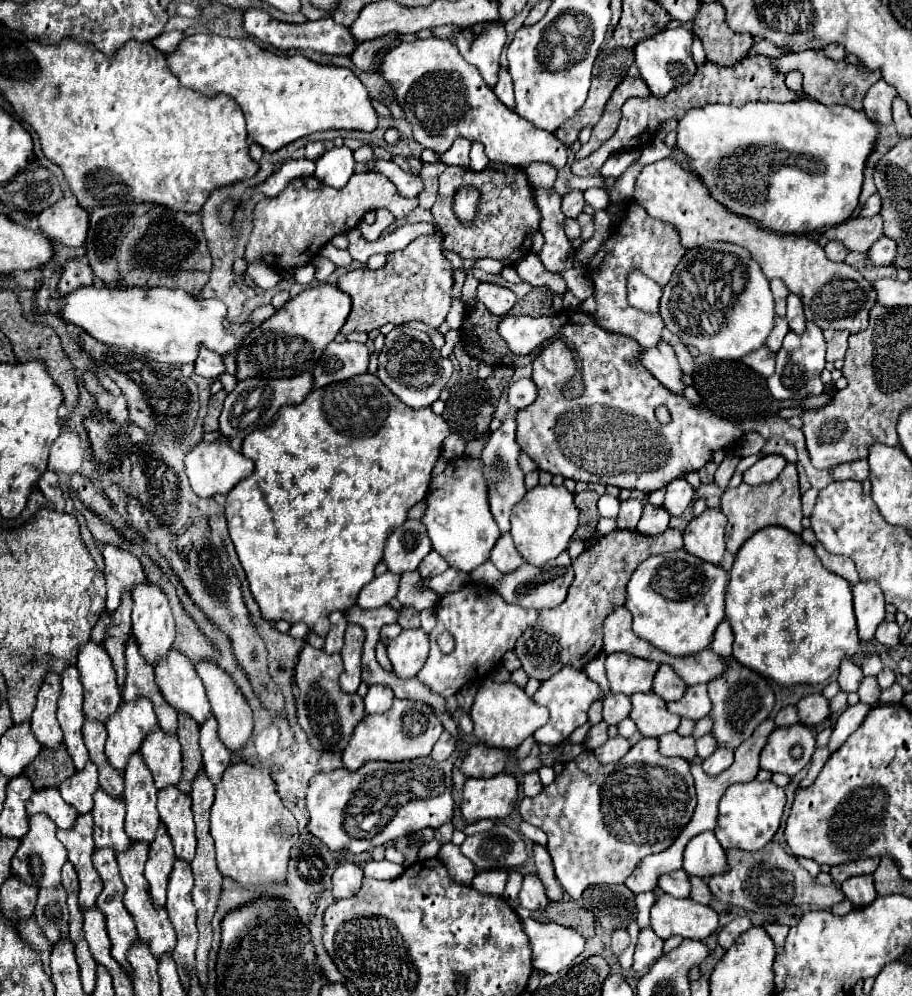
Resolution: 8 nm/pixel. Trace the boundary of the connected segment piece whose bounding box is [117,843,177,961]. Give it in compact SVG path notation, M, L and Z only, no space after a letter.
M133 843L125 853L119 853L117 855L117 861L119 861L119 871L121 871L121 879L127 887L125 891L125 907L127 911L133 915L135 919L135 927L137 927L137 933L139 933L139 939L143 939L143 943L147 943L151 955L159 961L161 955L173 955L173 949L175 949L175 931L171 927L171 921L167 917L167 911L159 905L155 905L149 897L149 891L147 891L147 879L143 877L143 867L147 863L147 855L149 855L149 845L145 843Z

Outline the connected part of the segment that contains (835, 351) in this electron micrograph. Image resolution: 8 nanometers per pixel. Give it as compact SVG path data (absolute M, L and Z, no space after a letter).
M823 331L825 335L825 343L827 343L827 361L829 363L835 363L837 359L843 359L845 357L845 351L847 351L847 337L849 337L849 331Z

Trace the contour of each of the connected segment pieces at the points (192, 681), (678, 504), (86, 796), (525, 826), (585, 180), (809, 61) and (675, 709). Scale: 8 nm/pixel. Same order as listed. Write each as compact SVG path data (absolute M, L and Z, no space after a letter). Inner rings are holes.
M169 649L163 663L155 667L155 681L163 699L177 711L191 715L197 725L203 725L211 713L203 681L195 675L195 665L175 649Z
M675 479L665 489L667 489L667 493L665 493L663 507L669 511L669 515L681 517L683 511L691 505L691 499L695 495L693 487L685 479Z
M89 761L83 771L77 771L73 777L63 781L59 793L71 807L75 807L77 815L85 815L93 807L93 793L97 789L99 789L97 767Z
M519 823L517 831L529 841L529 843L537 843L537 845L545 845L547 843L547 835L543 831L539 831L537 827L529 825L529 823Z
M571 177L569 181L571 189L589 189L589 187L601 187L601 177Z
M801 51L801 53L795 53L795 55L783 55L783 57L769 57L771 59L771 67L773 71L779 71L781 75L789 75L791 71L801 71L803 75L803 93L807 97L813 97L815 101L823 103L823 105L833 105L833 103L847 103L851 109L857 109L861 111L863 109L863 97L865 93L869 91L871 85L875 85L879 79L881 79L881 73L879 71L867 71L865 67L855 67L855 65L847 65L845 61L831 61L827 59L821 51ZM847 85L853 85L855 87L855 95L851 101L847 101L841 91L843 87Z
M693 685L687 687L683 699L667 703L669 711L679 715L679 717L689 717L693 721L703 719L711 711L711 701L707 695L707 685Z

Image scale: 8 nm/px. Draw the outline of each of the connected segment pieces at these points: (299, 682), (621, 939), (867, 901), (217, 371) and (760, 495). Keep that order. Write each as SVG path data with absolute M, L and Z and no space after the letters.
M305 645L299 653L297 667L295 667L295 685L299 689L295 697L297 705L297 723L307 733L311 747L319 751L343 751L349 735L353 733L355 725L365 717L363 699L357 695L347 695L339 687L339 675L343 673L341 655L327 655L321 649L313 649Z
M617 929L613 935L611 935L611 951L615 957L621 957L621 953L627 949L629 945L629 933L625 929Z
M859 875L859 877L851 877L841 885L847 901L853 903L855 909L863 909L867 905L871 905L877 899L875 893L875 885L873 885L873 877L871 875Z
M199 347L199 359L195 361L195 373L207 379L217 379L221 373L225 373L223 359L215 355L213 351L207 351L207 347Z
M787 463L783 473L779 473L779 477L771 483L763 483L763 485L747 485L741 483L735 489L727 489L721 497L721 511L727 517L727 533L725 533L725 541L727 541L727 551L731 555L737 555L737 551L743 547L743 543L755 535L759 529L767 527L767 525L777 525L777 527L785 527L793 533L801 533L802 526L802 506L801 492L799 481L797 481L797 471L793 463Z

